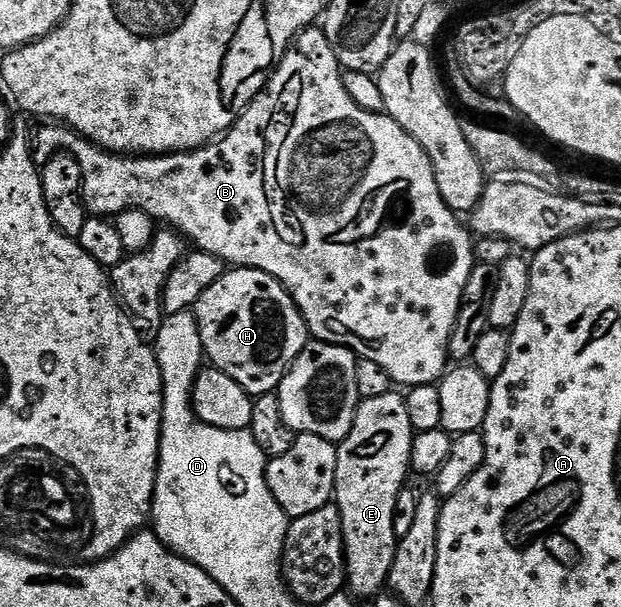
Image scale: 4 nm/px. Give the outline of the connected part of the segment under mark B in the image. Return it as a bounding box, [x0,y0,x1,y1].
[34,28,474,388]

